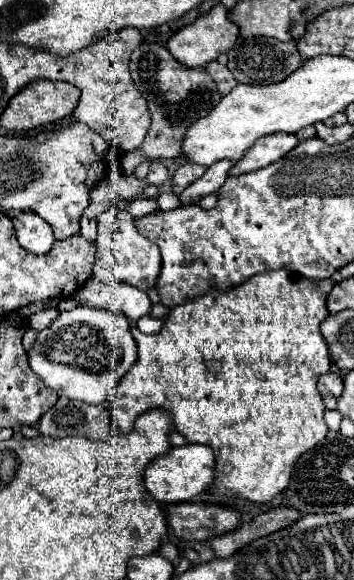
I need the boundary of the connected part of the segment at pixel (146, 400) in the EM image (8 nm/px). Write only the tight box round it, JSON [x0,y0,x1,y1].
[107,268,335,502]

